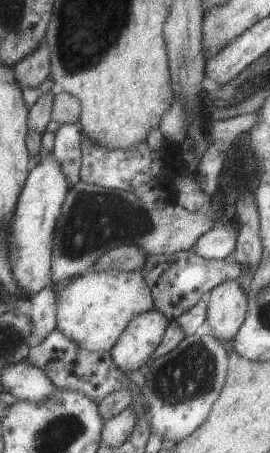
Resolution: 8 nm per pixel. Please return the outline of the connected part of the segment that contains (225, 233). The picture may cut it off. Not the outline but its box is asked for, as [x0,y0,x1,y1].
[193,221,238,260]

